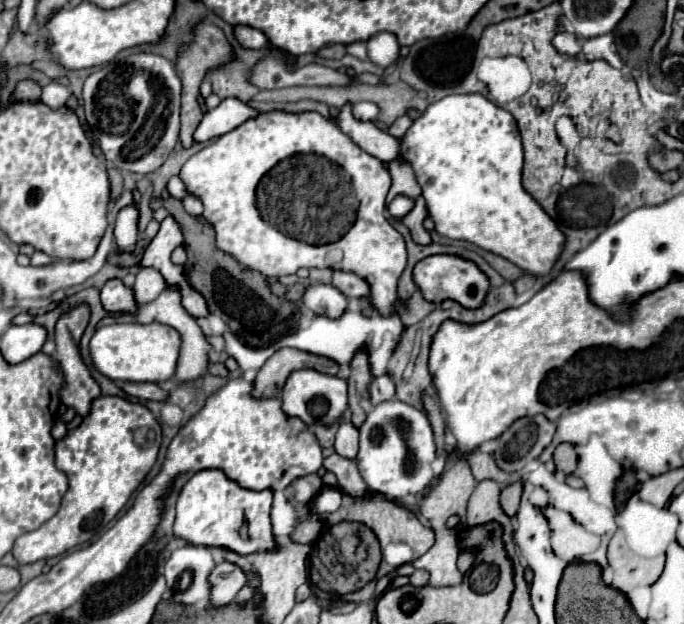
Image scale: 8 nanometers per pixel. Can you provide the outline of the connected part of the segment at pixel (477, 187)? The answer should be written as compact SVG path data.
M451 94L451 96L445 96L433 104L427 106L427 110L411 124L411 128L405 132L403 140L401 140L401 150L399 150L399 158L403 162L409 162L413 166L413 172L415 172L415 178L423 190L423 198L427 202L427 210L429 210L429 216L433 218L435 222L435 230L441 234L441 236L447 236L451 240L467 240L471 244L477 244L479 248L487 250L487 252L493 252L497 256L503 256L507 258L509 262L513 262L515 266L519 266L521 270L525 272L531 272L535 276L545 276L551 272L555 260L559 258L559 250L563 250L563 234L559 234L559 230L555 230L555 222L551 222L551 218L545 214L545 210L523 190L523 184L521 184L521 168L523 168L523 146L521 146L521 136L519 136L519 128L517 128L517 122L515 118L503 110L501 106L493 104L489 98L485 98L483 94Z

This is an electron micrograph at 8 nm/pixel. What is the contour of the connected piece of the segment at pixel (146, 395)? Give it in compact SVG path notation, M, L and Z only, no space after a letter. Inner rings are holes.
M123 382L119 384L125 394L141 398L141 400L165 400L167 394L157 384L135 384L135 382Z

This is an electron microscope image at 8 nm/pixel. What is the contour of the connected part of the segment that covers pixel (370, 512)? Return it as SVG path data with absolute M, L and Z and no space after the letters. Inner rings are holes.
M369 492L363 498L355 498L355 496L345 494L343 506L341 506L341 510L337 514L333 514L333 520L337 520L337 522L341 522L341 520L363 522L365 526L369 526L377 534L377 538L381 542L381 548L385 548L393 540L403 540L413 548L415 558L419 558L419 554L425 554L431 548L431 542L435 542L435 534L431 534L431 528L421 524L419 518L411 510L395 504L393 500L387 500L379 492Z

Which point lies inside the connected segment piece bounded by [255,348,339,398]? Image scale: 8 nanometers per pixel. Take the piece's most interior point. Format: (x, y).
(269, 382)

